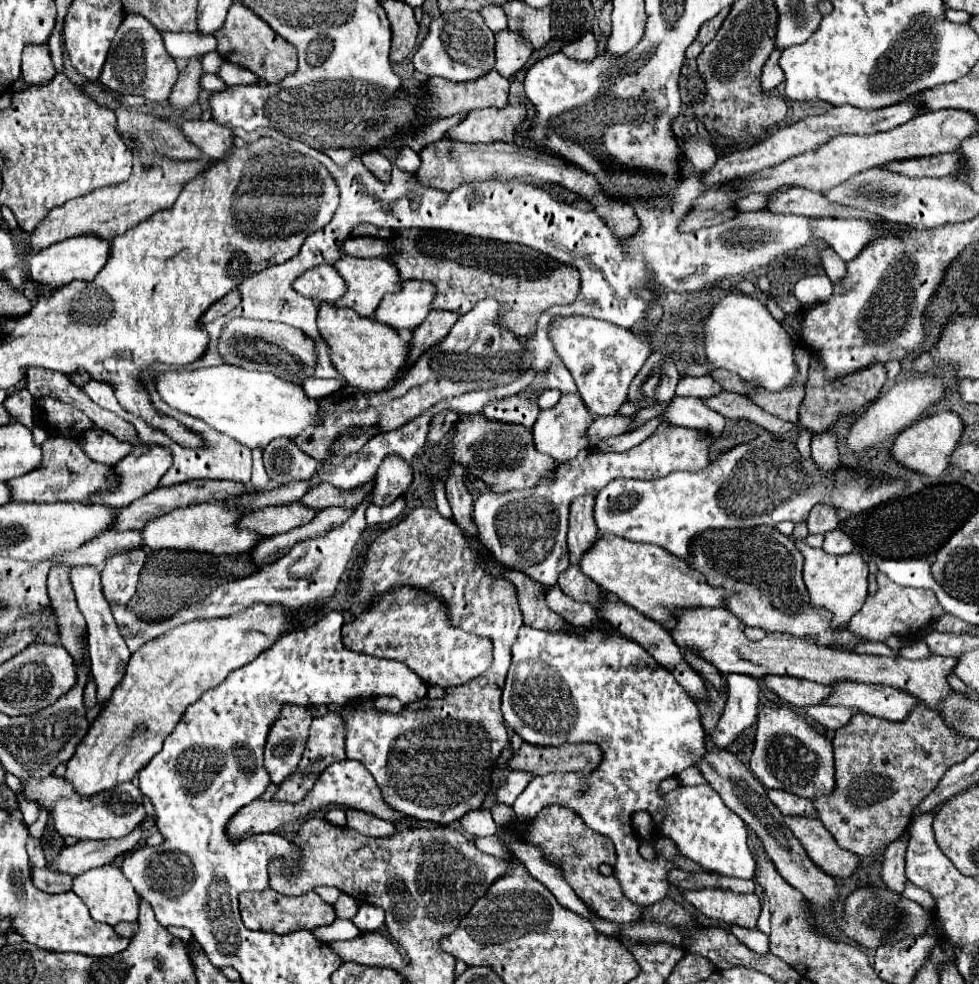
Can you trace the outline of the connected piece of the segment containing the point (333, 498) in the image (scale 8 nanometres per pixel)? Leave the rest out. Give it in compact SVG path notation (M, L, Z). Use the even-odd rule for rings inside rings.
M369 481L369 489L353 489L353 493L337 489L329 483L317 483L309 489L309 493L305 493L301 503L309 505L313 509L327 509L333 505L353 507L353 505L359 505L363 499L367 499L371 489L373 489L373 481Z

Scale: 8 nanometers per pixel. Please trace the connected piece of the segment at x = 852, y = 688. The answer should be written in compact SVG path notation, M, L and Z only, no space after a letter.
M835 683L835 693L825 701L827 705L847 705L861 713L889 719L905 721L913 707L921 705L911 693L901 689L889 689L885 685L865 685L865 683Z

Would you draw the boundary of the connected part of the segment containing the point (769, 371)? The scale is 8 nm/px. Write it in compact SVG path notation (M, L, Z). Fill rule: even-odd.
M731 293L723 297L703 321L705 325L705 353L707 363L699 365L691 375L707 375L713 369L727 369L737 373L747 383L757 383L767 391L781 391L797 377L793 357L793 341L767 307L755 297Z

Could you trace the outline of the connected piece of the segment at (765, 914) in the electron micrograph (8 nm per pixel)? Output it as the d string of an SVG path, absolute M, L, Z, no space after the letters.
M767 901L762 903L762 910L757 921L757 929L761 932L765 933L766 935L770 935L771 927L770 927L770 911L769 911L769 904Z

